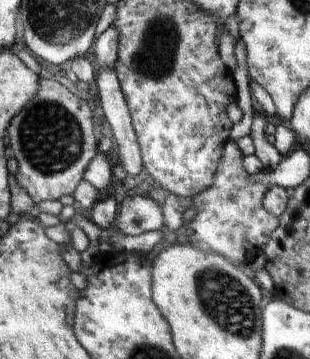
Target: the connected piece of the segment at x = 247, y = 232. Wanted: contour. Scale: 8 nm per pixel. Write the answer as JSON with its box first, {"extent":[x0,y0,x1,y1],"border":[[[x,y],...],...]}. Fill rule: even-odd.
{"extent":[186,141,279,266],"border":[[[233,141],[223,146],[213,183],[195,196],[193,206],[199,209],[198,215],[186,223],[189,244],[226,257],[240,266],[243,262],[250,263],[254,257],[262,253],[267,238],[279,223],[278,218],[268,214],[262,206],[263,196],[270,186],[263,182],[246,182],[250,172],[244,161],[245,157]]]}

